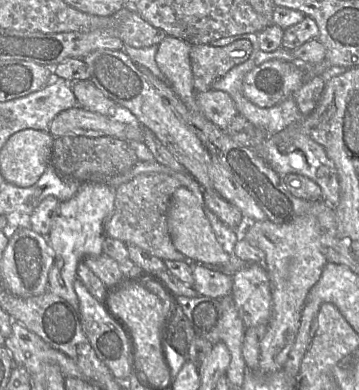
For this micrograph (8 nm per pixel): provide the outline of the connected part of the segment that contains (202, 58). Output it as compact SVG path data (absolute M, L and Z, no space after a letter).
M247 39L214 47L210 44L191 44L190 60L195 92L205 92L234 66L245 62L252 53L252 44Z

